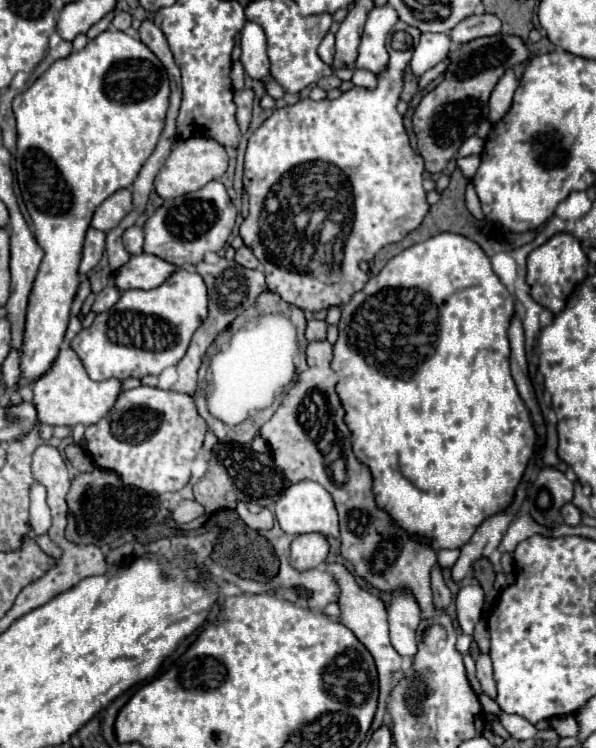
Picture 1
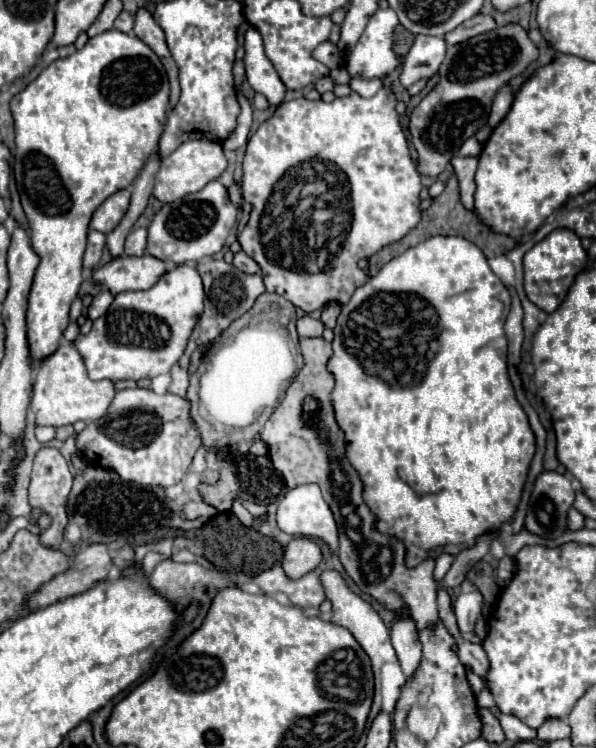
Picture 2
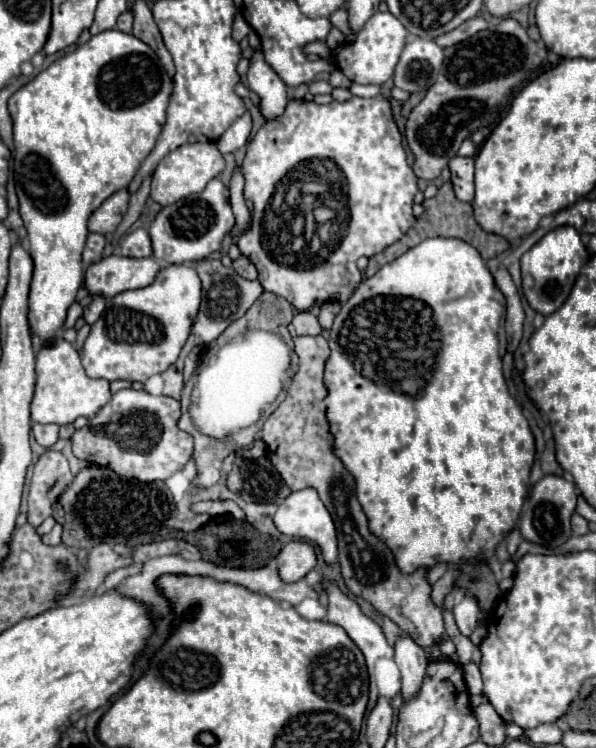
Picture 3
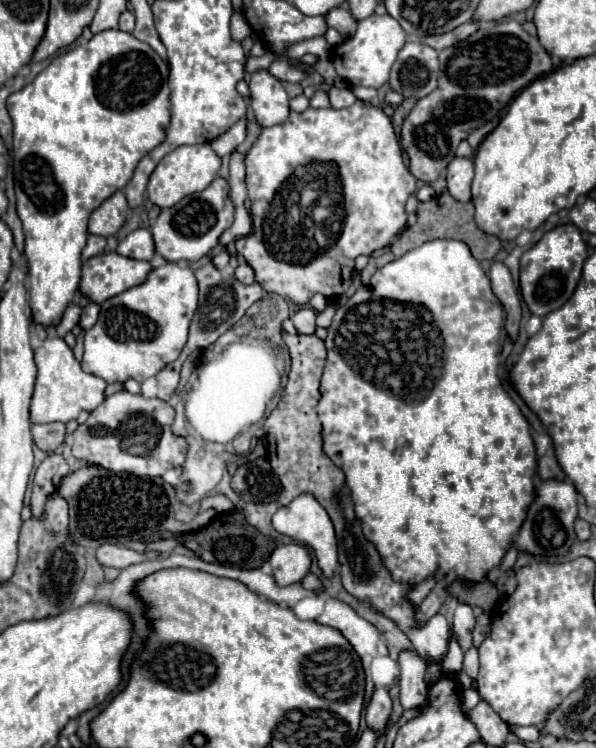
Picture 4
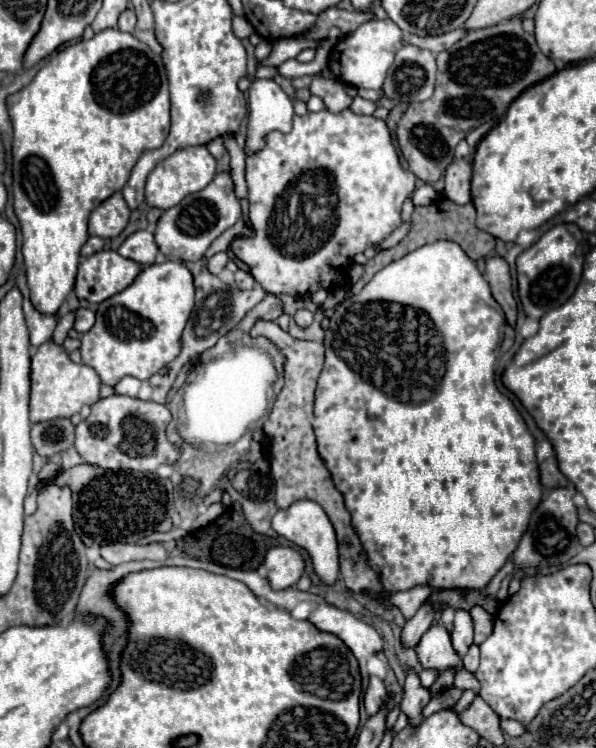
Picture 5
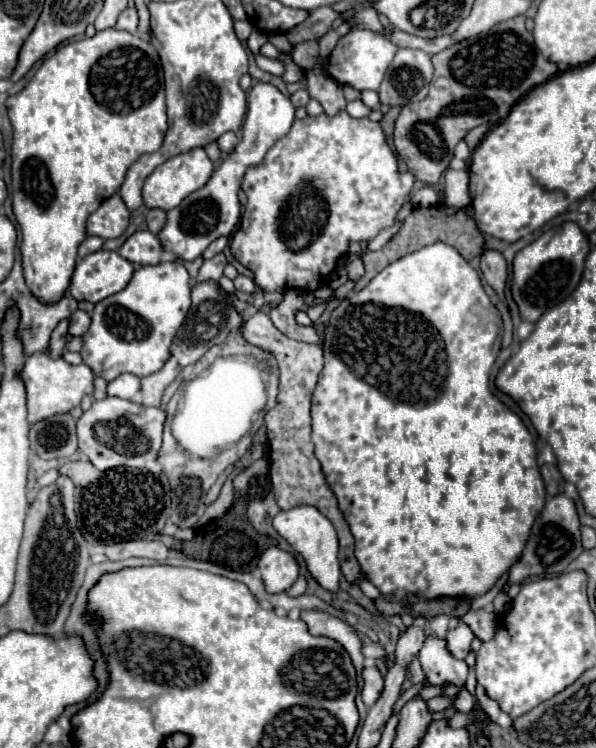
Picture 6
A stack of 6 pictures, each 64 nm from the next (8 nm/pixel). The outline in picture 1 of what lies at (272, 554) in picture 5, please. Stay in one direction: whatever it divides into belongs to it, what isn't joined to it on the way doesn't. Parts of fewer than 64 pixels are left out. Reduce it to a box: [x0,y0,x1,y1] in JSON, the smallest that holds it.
[290,534,328,572]

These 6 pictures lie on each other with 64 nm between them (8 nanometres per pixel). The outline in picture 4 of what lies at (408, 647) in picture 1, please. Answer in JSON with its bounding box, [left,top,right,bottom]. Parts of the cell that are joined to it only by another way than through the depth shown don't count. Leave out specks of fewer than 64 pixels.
[398,652,428,710]

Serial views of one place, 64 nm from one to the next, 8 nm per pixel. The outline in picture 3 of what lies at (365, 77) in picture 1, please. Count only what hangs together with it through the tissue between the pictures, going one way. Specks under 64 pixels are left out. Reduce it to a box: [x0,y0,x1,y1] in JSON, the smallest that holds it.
[350,84,380,98]

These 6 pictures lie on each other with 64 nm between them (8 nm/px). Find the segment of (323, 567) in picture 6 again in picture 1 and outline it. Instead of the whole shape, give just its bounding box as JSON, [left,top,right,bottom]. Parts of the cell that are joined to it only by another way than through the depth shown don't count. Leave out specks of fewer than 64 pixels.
[274,480,338,538]

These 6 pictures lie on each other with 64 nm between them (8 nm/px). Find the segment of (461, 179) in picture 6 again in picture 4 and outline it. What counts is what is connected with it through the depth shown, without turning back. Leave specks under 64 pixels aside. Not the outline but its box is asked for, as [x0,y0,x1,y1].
[448,158,474,202]

